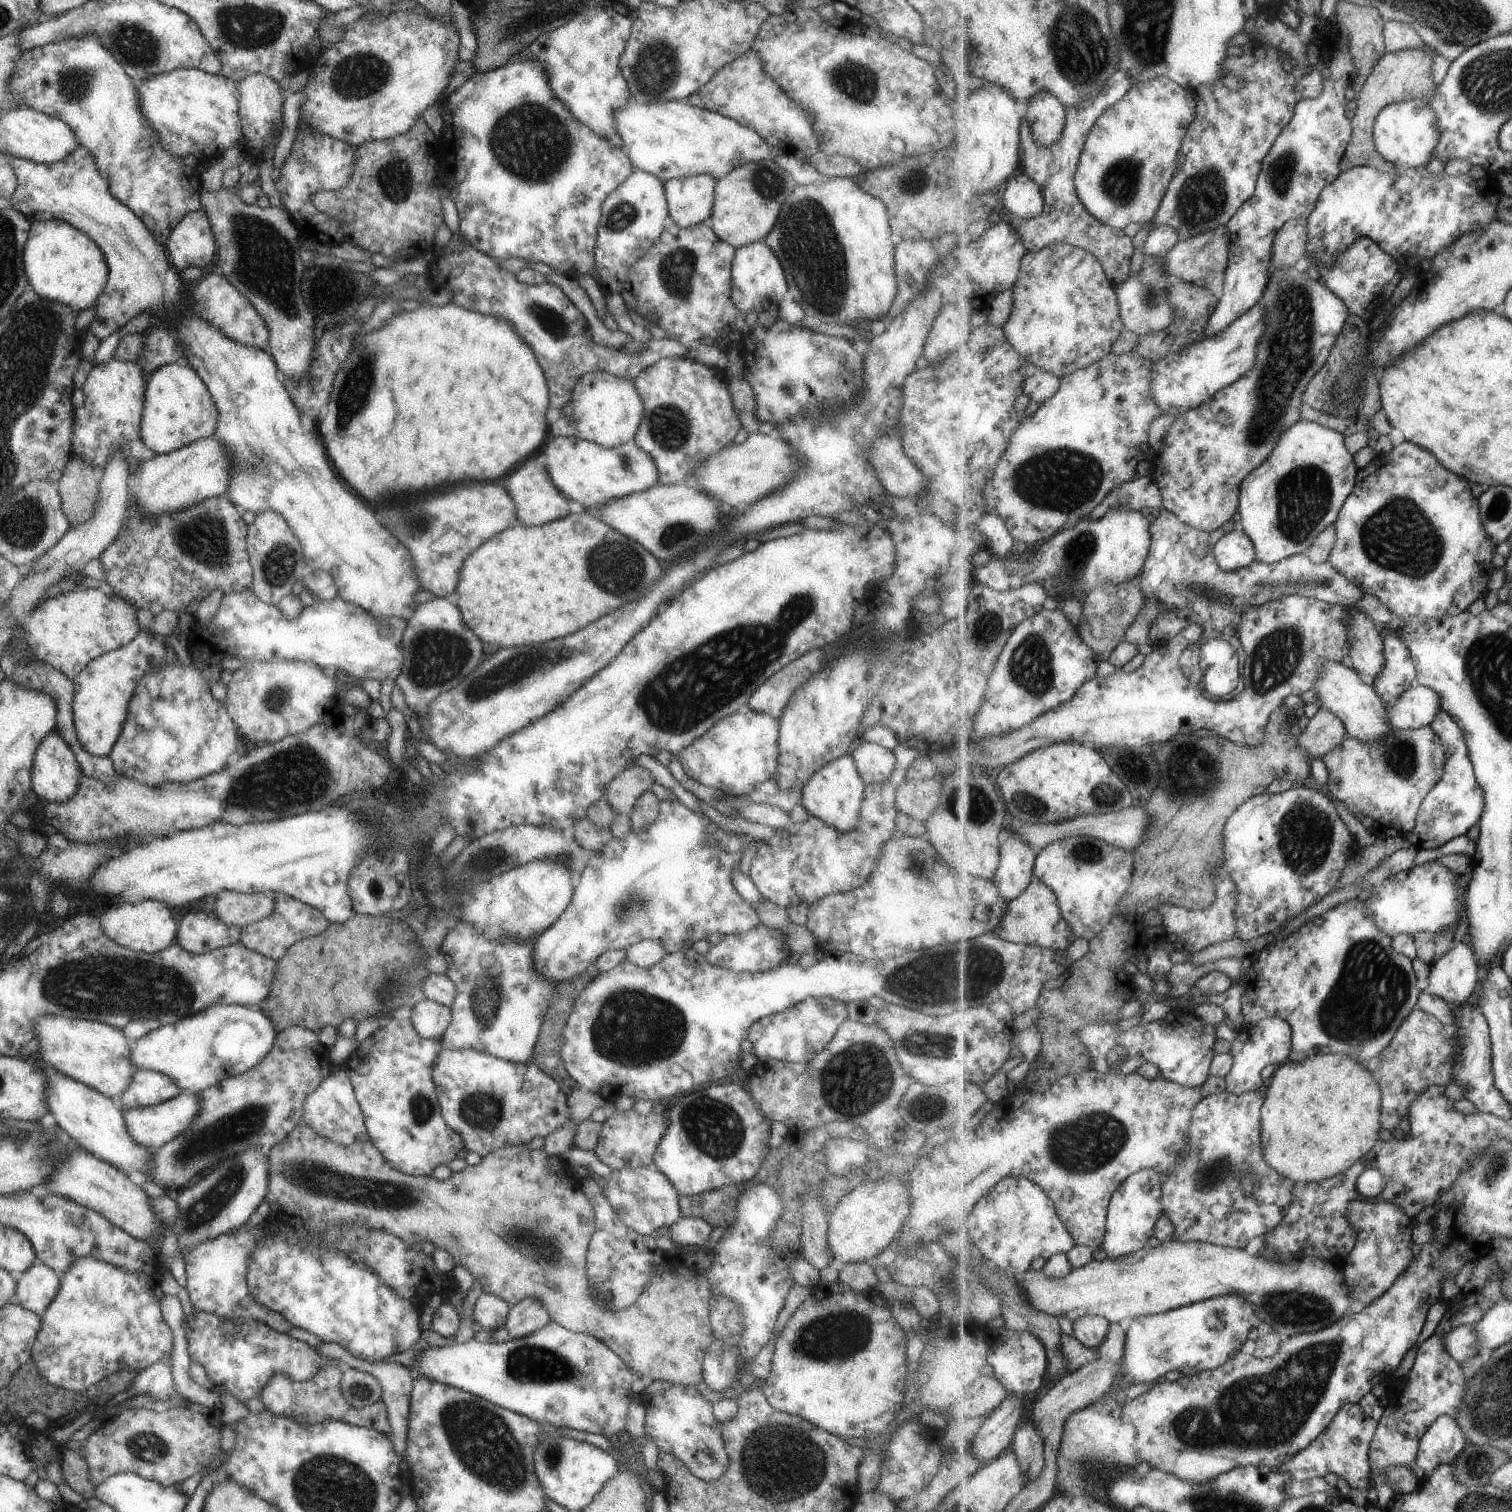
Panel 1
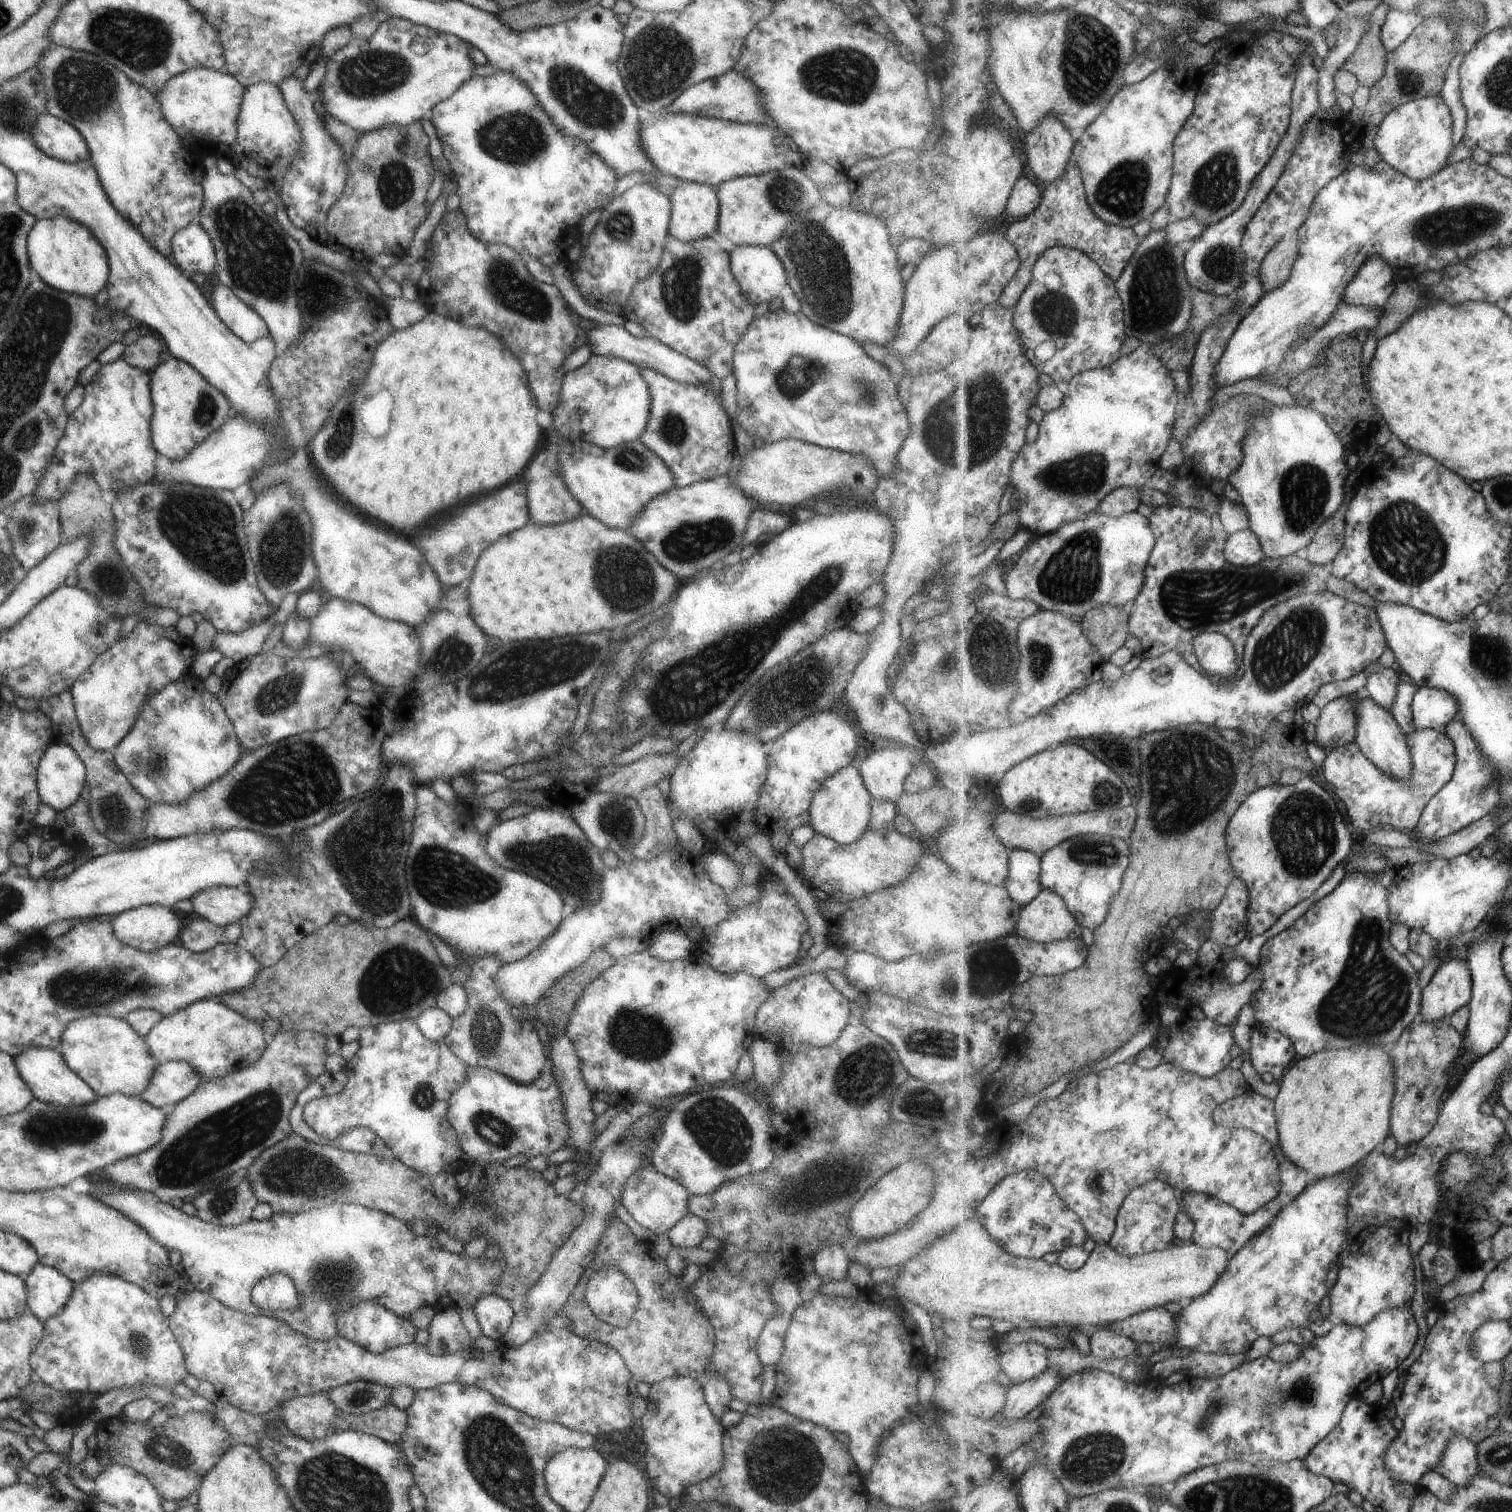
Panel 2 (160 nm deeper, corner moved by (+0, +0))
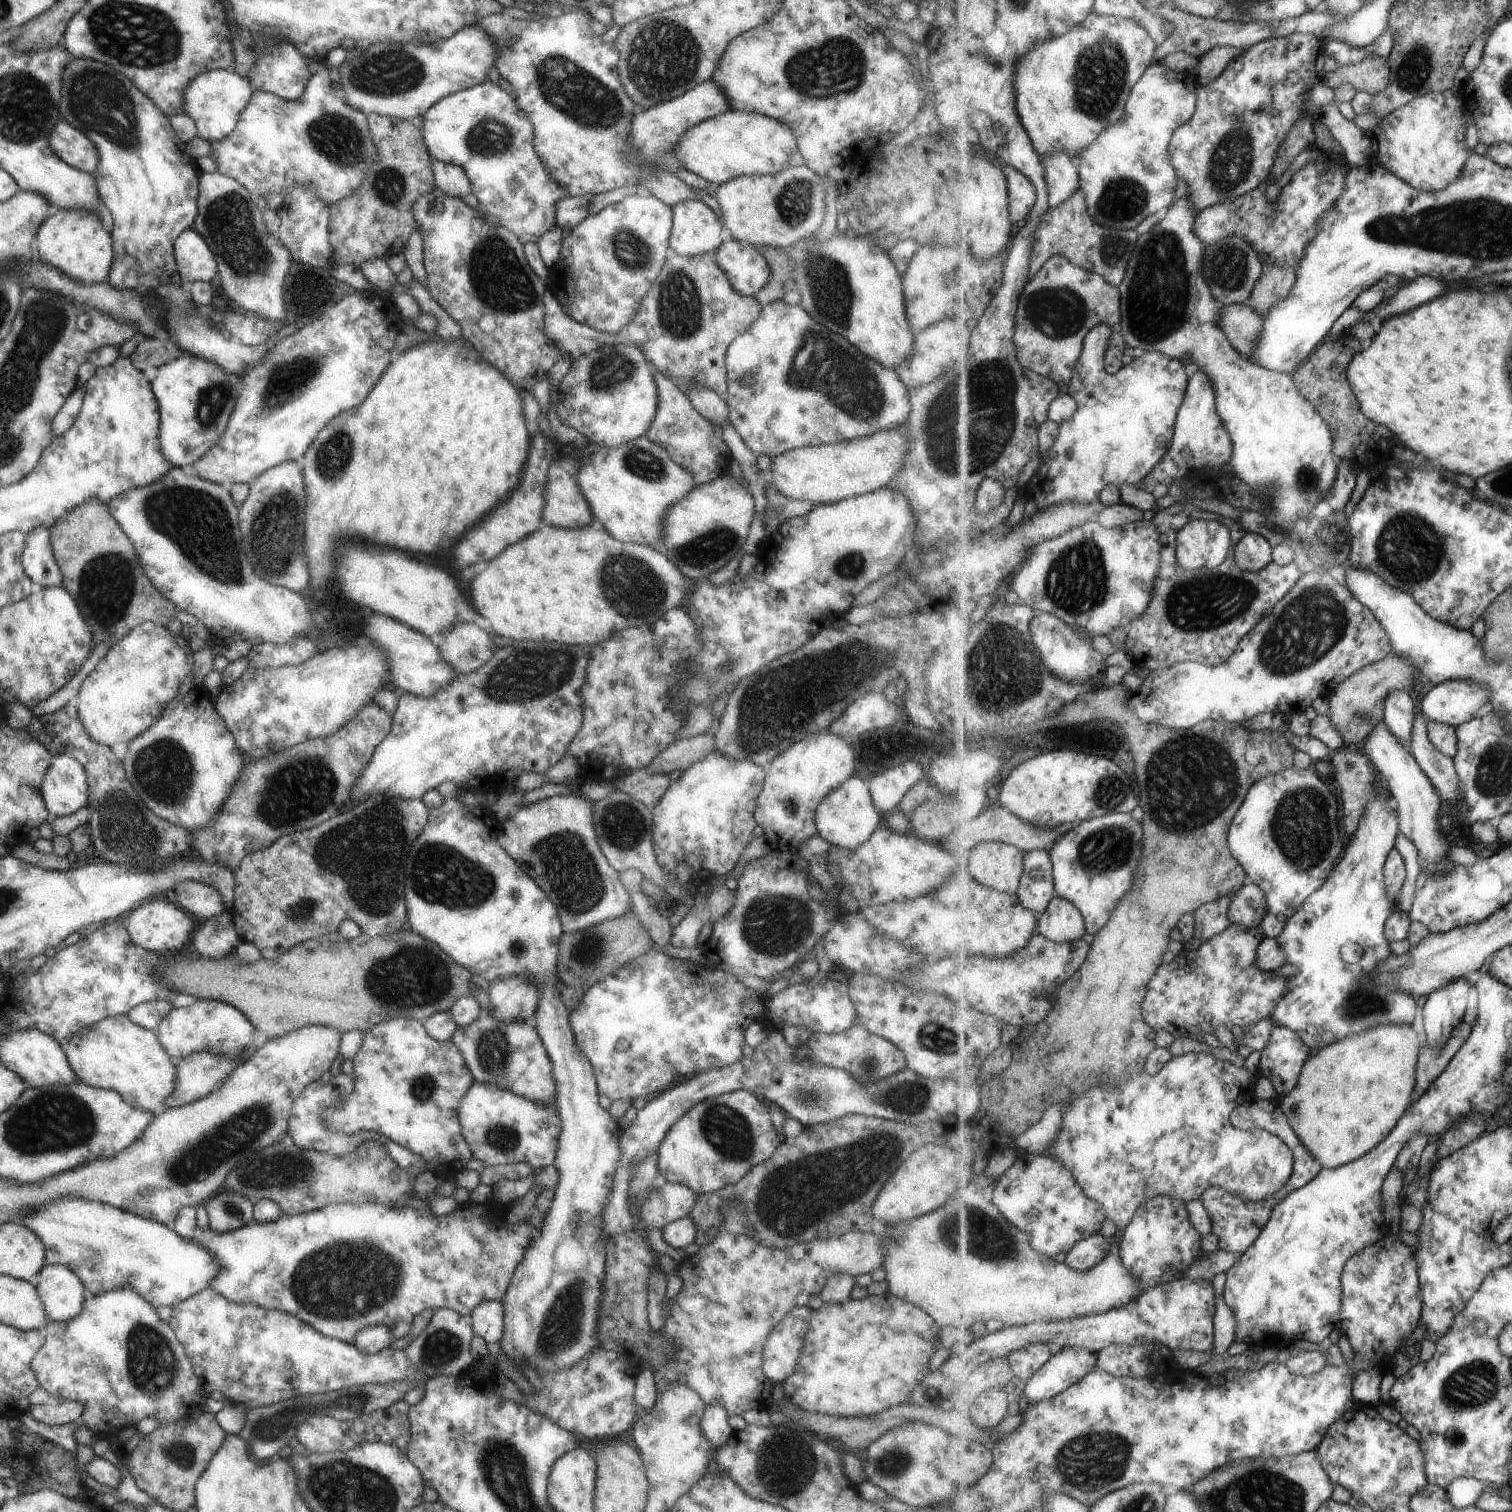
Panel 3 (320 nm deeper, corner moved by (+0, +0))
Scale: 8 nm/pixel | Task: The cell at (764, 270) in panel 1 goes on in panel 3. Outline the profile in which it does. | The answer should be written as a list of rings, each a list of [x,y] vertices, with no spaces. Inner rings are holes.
[[[725,238],[714,254],[715,262],[738,294],[753,297],[767,284],[769,266],[755,246]]]

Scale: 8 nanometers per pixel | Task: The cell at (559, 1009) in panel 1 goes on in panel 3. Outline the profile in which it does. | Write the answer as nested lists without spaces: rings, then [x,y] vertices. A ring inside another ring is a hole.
[[[633,912],[619,918],[593,924],[579,932],[562,933],[558,940],[555,964],[555,990],[568,1013],[577,1008],[585,992],[593,985],[651,948],[651,939]]]

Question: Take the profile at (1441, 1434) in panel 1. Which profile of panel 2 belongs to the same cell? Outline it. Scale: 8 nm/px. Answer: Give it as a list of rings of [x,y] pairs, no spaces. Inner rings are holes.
[[[1461,1432],[1447,1438],[1447,1450],[1441,1464],[1434,1470],[1449,1478],[1456,1486],[1469,1486],[1471,1478],[1481,1474],[1477,1446]]]

